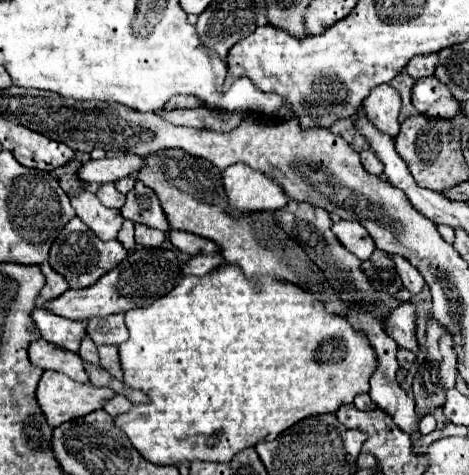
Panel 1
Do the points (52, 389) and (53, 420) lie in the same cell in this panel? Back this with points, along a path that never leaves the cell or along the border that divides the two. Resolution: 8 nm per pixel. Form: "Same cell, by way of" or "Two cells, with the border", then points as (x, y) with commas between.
Same cell, by way of (51, 407)

